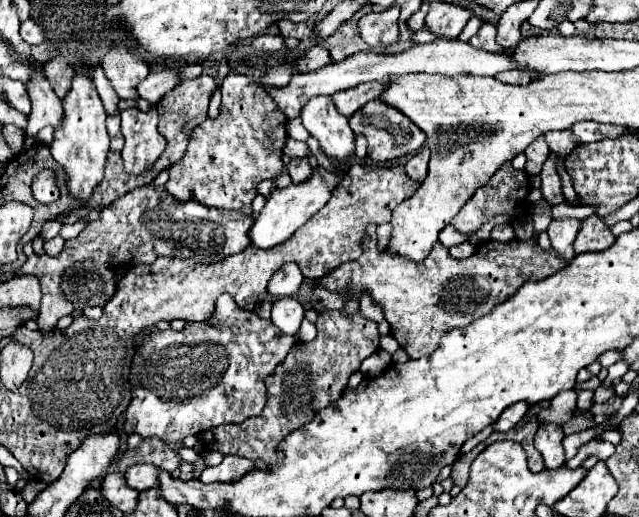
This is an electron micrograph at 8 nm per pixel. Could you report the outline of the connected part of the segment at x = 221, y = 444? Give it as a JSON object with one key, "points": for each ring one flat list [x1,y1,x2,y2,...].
{"points":[[321,313,315,325,319,331,317,337,311,343,295,343,283,363,267,377,267,403,263,413,239,425,223,425,215,427,215,431,205,431,203,439,207,449,263,461,265,465,281,463,285,453,279,451,279,443,291,431,307,425,323,407,339,399,349,377,359,369,359,363,379,349,381,335,377,323,363,319,359,313,347,319,335,319,329,317,329,313]]}

